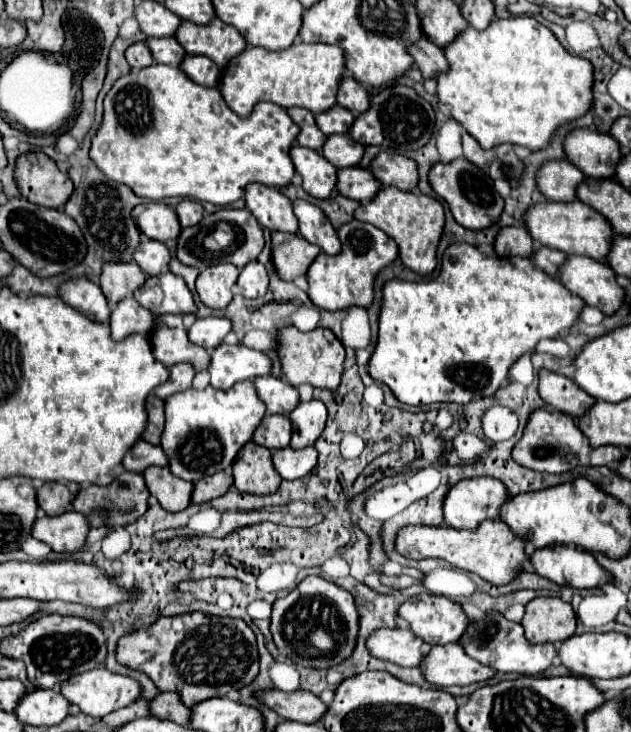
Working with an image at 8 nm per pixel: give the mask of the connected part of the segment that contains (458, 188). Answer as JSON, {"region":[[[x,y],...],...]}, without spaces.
{"region":[[[464,157],[454,159],[450,163],[434,163],[434,167],[430,171],[430,185],[436,191],[436,195],[448,203],[456,223],[460,223],[462,227],[468,227],[468,229],[490,227],[492,223],[498,221],[498,217],[504,209],[504,199],[494,189],[494,181],[490,179],[490,175],[486,171],[480,171],[480,167],[476,167],[474,163],[470,163]]]}

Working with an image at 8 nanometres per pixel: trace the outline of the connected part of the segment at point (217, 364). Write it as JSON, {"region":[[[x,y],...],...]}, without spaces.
{"region":[[[222,343],[210,353],[210,385],[216,389],[230,389],[238,381],[268,375],[270,367],[270,359],[262,351],[248,349],[242,343]]]}

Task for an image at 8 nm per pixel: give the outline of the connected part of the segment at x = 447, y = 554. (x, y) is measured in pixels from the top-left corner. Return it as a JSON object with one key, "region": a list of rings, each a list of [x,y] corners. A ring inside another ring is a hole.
{"region":[[[500,519],[492,523],[480,523],[476,531],[430,527],[430,525],[406,525],[398,531],[396,537],[396,551],[408,559],[428,559],[428,557],[446,559],[454,567],[480,575],[482,579],[494,585],[510,583],[516,577],[516,573],[522,569],[522,563],[528,559],[528,555],[524,553],[524,545],[526,541],[512,535],[512,531],[504,527]]]}

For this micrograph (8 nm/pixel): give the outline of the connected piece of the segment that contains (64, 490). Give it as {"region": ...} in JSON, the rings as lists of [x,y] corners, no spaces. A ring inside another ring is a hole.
{"region":[[[44,483],[36,491],[36,501],[38,507],[46,511],[46,515],[60,515],[66,509],[70,509],[74,495],[64,483]]]}

